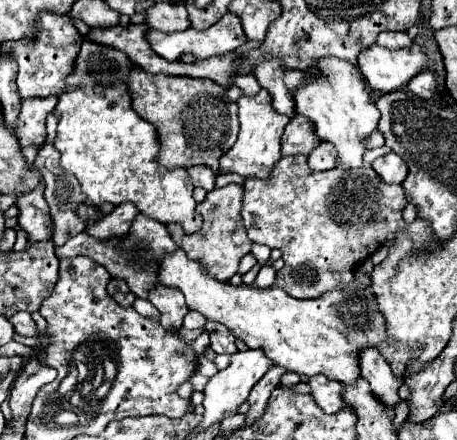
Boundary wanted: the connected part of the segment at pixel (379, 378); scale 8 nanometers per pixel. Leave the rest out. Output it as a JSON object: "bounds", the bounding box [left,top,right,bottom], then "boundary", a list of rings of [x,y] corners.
{"bounds":[358,347,402,407],"boundary":[[[364,347],[358,353],[358,361],[360,361],[360,373],[374,389],[374,395],[378,395],[380,401],[386,401],[386,405],[394,407],[400,401],[398,387],[402,383],[392,375],[386,359],[378,353],[376,347]]]}

